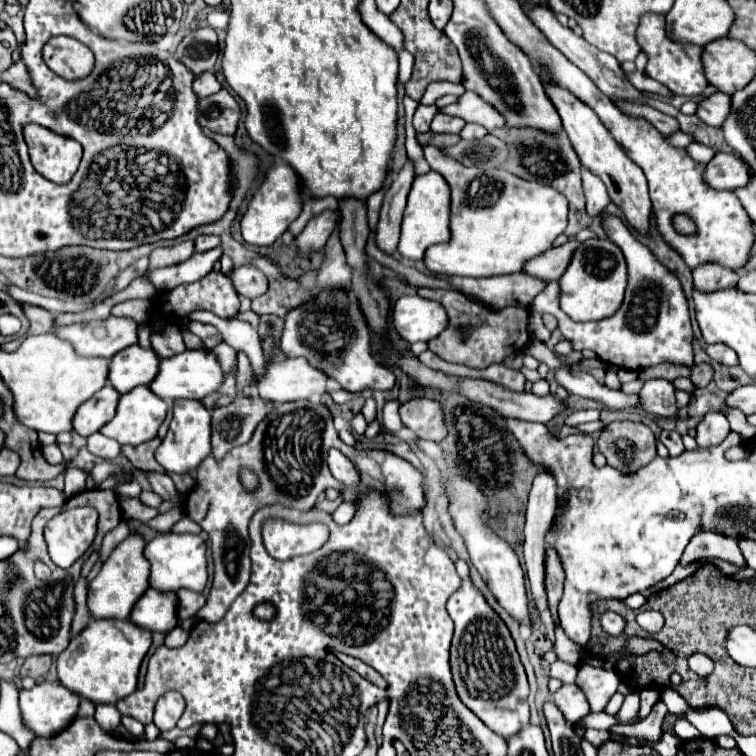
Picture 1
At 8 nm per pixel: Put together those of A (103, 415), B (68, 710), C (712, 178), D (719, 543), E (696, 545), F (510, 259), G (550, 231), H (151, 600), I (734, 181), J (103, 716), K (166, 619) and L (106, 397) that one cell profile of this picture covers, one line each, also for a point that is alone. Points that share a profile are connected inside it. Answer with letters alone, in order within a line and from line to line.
A L
B
C I
D E
F G
H K
J

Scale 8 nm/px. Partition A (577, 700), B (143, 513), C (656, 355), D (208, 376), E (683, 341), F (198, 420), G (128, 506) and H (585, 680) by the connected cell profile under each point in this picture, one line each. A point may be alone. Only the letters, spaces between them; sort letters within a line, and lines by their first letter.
A
B G
C E
D
F
H

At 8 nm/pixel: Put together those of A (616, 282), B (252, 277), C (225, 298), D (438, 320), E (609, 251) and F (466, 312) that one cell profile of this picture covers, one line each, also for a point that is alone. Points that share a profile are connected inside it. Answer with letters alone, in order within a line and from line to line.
A E
B
C
D
F

